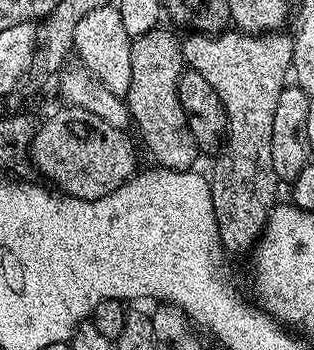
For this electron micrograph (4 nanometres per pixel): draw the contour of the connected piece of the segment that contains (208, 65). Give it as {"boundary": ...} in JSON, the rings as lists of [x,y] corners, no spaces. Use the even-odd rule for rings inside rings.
{"boundary":[[[227,29],[216,35],[187,34],[181,40],[185,66],[200,73],[220,97],[226,110],[226,137],[210,179],[212,205],[218,218],[222,250],[227,256],[253,252],[270,213],[279,202],[280,180],[272,169],[272,120],[280,93],[292,71],[293,34],[271,31],[249,35]]]}

